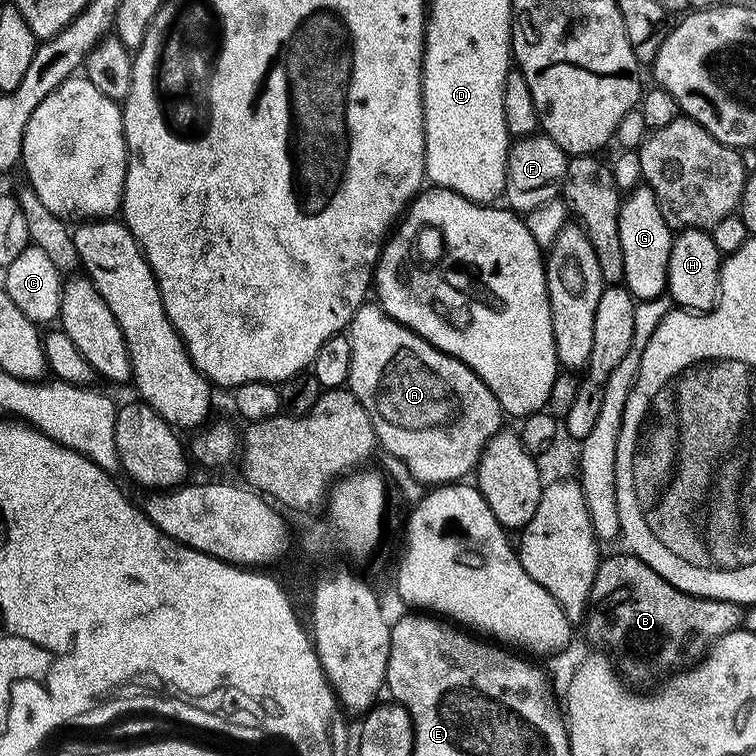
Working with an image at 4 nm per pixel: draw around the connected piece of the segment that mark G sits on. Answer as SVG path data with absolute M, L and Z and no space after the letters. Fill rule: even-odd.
M647 186L639 187L621 199L618 238L622 238L623 287L637 301L642 301L665 295L674 230L666 222L666 218L662 218L662 210L658 206L658 198L654 198L654 190Z

